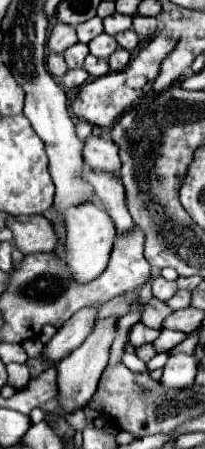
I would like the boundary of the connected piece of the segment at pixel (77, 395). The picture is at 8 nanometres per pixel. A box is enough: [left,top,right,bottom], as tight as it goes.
[57,316,117,412]

